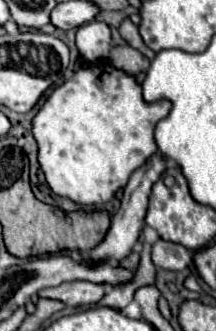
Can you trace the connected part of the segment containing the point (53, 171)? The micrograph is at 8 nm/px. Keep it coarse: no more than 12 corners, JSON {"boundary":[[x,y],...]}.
{"boundary":[[108,61],[32,121],[50,189],[110,201],[156,153],[168,101]]}

